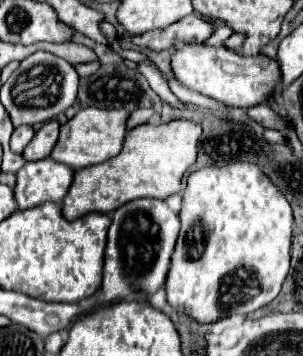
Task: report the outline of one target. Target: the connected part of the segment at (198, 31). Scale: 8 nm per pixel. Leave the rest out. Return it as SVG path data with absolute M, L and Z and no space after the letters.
M186 16L166 30L152 30L142 36L130 36L130 40L142 48L150 50L166 50L166 48L182 48L186 44L204 44L214 34L212 20L204 16Z

